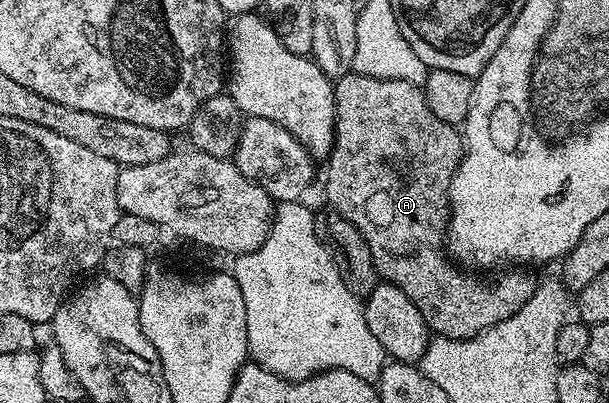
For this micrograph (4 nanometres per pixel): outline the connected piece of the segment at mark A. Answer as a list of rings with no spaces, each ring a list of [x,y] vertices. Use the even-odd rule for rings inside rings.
[[[351,71],[347,76],[341,76],[340,79],[333,81],[335,94],[335,128],[334,144],[331,146],[328,163],[326,168],[326,196],[330,199],[329,207],[333,211],[340,213],[368,242],[368,250],[372,250],[372,262],[376,266],[379,277],[387,284],[395,284],[424,314],[424,322],[430,327],[431,333],[439,336],[447,336],[453,340],[467,340],[473,336],[479,336],[484,330],[504,322],[504,318],[512,318],[532,298],[536,287],[536,280],[530,276],[525,276],[525,271],[514,270],[518,272],[506,272],[503,276],[498,276],[495,280],[477,280],[474,276],[469,276],[469,271],[452,263],[447,249],[444,247],[444,241],[448,236],[448,225],[450,223],[450,183],[454,177],[454,172],[458,169],[458,163],[462,160],[464,151],[464,141],[460,135],[459,129],[448,122],[440,122],[432,110],[428,110],[426,93],[419,85],[403,80],[389,80],[388,78],[372,78],[356,71]]]

